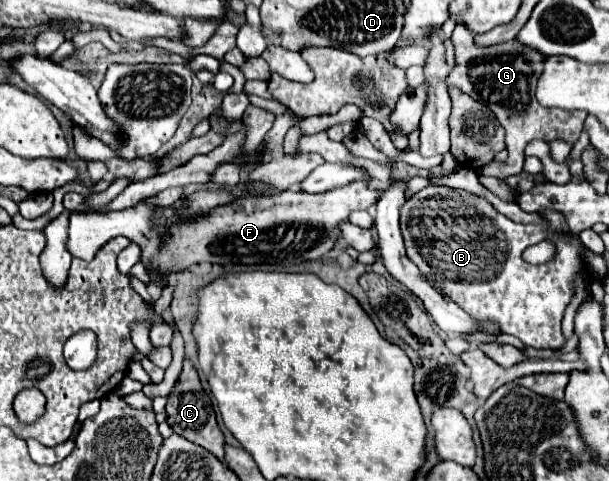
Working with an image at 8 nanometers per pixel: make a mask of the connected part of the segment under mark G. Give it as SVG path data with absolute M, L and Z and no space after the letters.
M458 23L452 33L452 43L456 47L456 67L446 77L448 87L456 87L472 99L484 103L506 129L506 149L508 163L502 169L502 177L516 175L524 165L524 149L532 139L542 139L546 143L554 139L566 141L570 147L578 141L582 133L582 121L588 113L582 111L564 111L564 109L546 109L538 105L534 97L538 73L542 73L540 61L544 55L538 51L526 49L516 41L508 41L502 45L492 45L490 49L476 47L472 41L472 33L464 23Z

